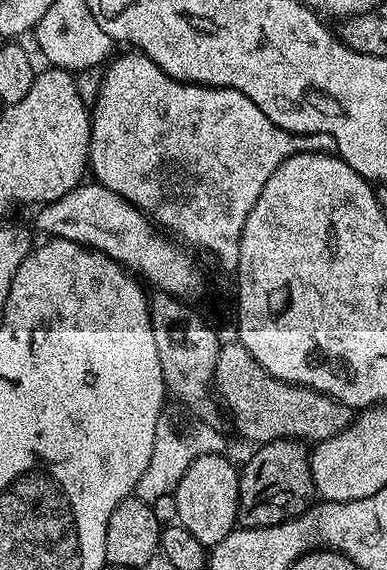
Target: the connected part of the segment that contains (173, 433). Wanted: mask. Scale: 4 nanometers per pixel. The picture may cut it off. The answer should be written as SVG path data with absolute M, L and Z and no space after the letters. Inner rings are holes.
M162 416L156 423L151 459L134 488L134 493L141 501L153 503L157 498L176 493L177 486L192 461L201 456L226 455L230 451L228 440L218 431L216 425L201 421L196 421L194 425L189 430L179 433L175 430L169 416Z

